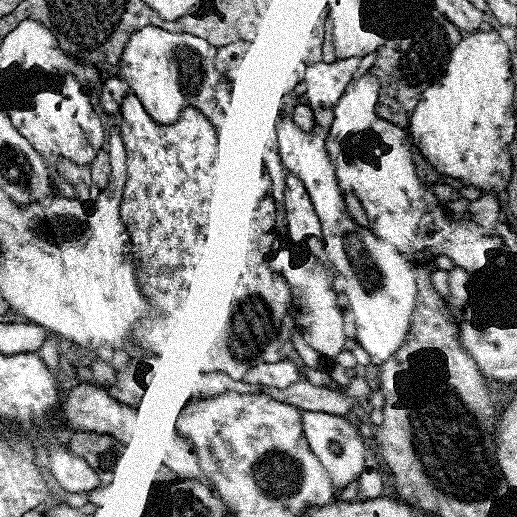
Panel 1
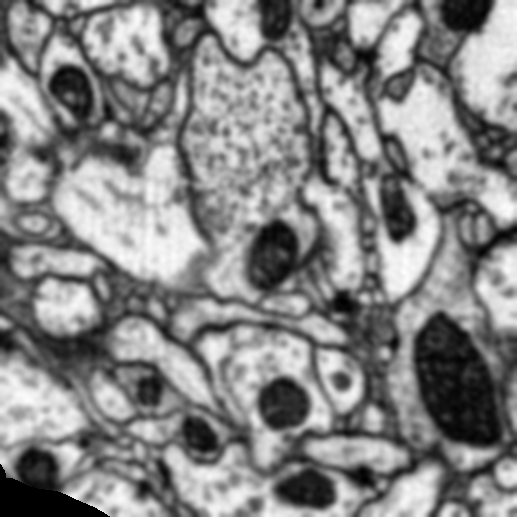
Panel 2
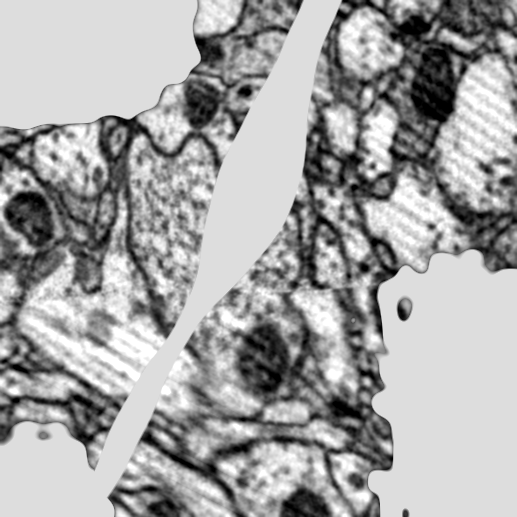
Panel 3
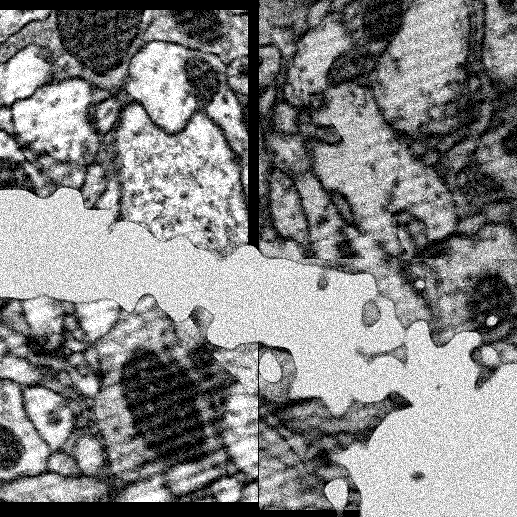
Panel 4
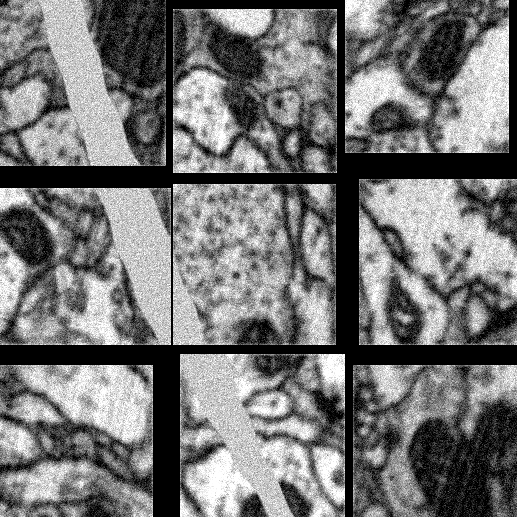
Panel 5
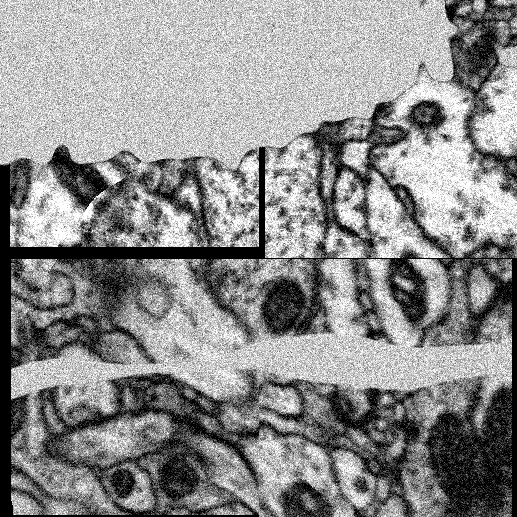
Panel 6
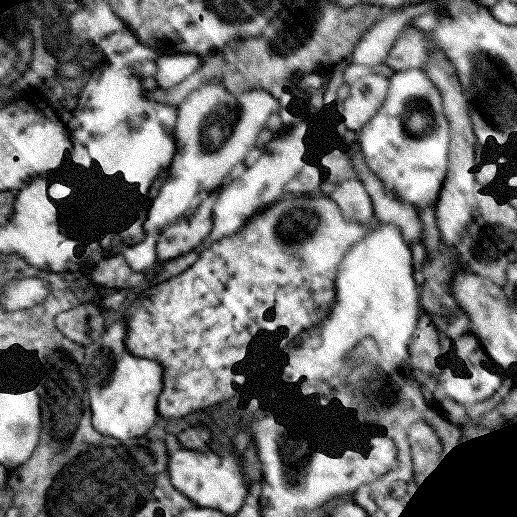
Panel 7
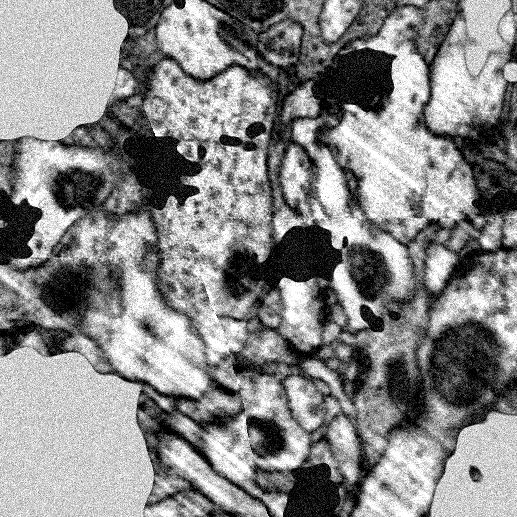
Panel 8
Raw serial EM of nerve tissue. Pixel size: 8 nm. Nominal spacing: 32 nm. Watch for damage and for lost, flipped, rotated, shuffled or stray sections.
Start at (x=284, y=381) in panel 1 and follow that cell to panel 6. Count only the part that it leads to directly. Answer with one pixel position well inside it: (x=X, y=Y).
(x=284, y=401)

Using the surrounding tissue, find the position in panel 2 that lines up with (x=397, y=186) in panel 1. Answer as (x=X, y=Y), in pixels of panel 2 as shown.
(x=436, y=131)

